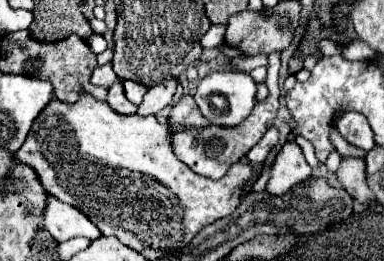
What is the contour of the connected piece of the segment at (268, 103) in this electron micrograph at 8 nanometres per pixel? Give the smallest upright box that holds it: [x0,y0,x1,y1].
[169,63,281,179]

